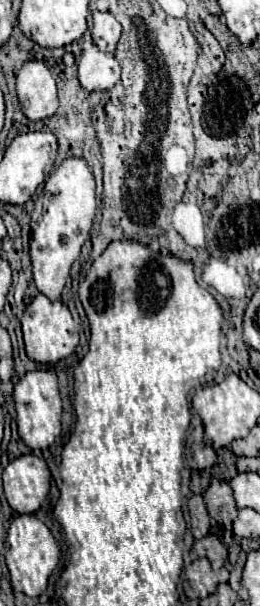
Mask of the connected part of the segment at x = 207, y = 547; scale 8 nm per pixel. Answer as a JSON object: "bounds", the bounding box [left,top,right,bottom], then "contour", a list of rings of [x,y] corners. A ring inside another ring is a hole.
{"bounds":[193,535,227,569],"contour":[[[207,535],[205,539],[196,540],[193,545],[193,553],[197,557],[206,557],[213,563],[213,569],[221,569],[227,559],[227,549],[221,545],[221,541],[215,535]]]}

